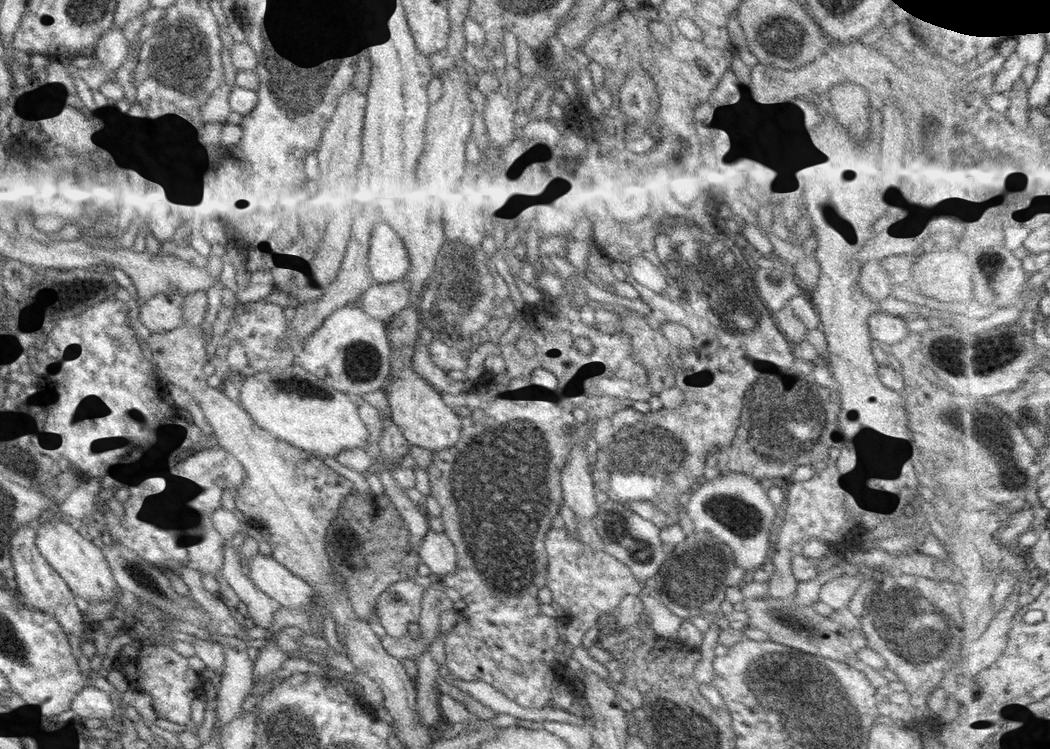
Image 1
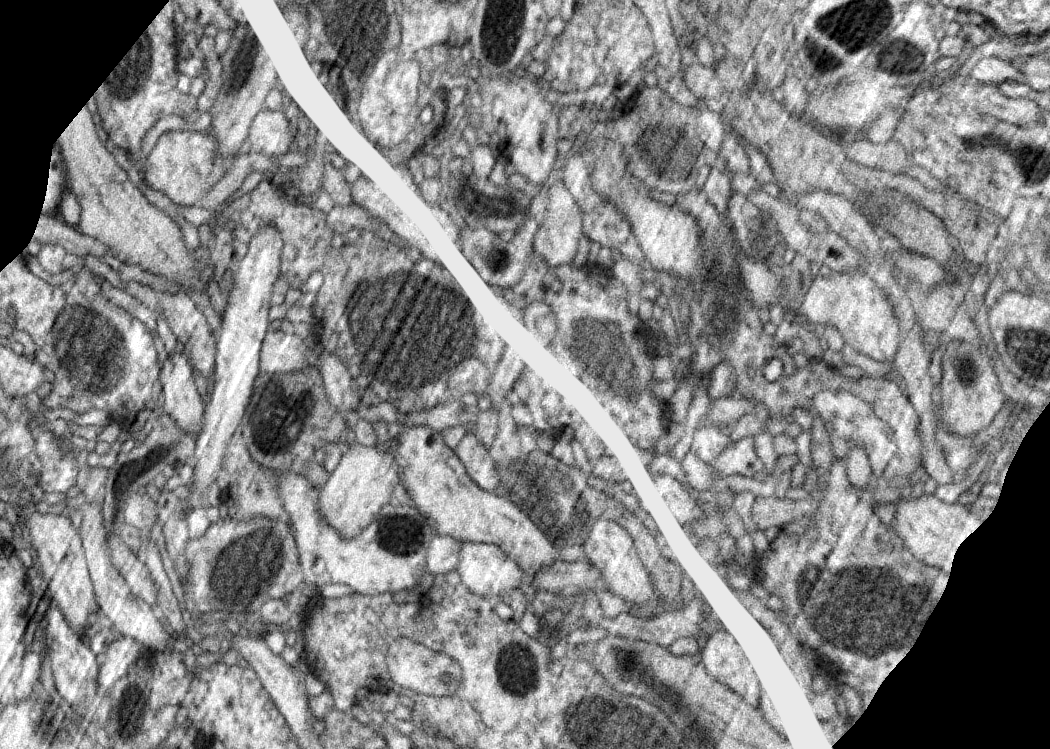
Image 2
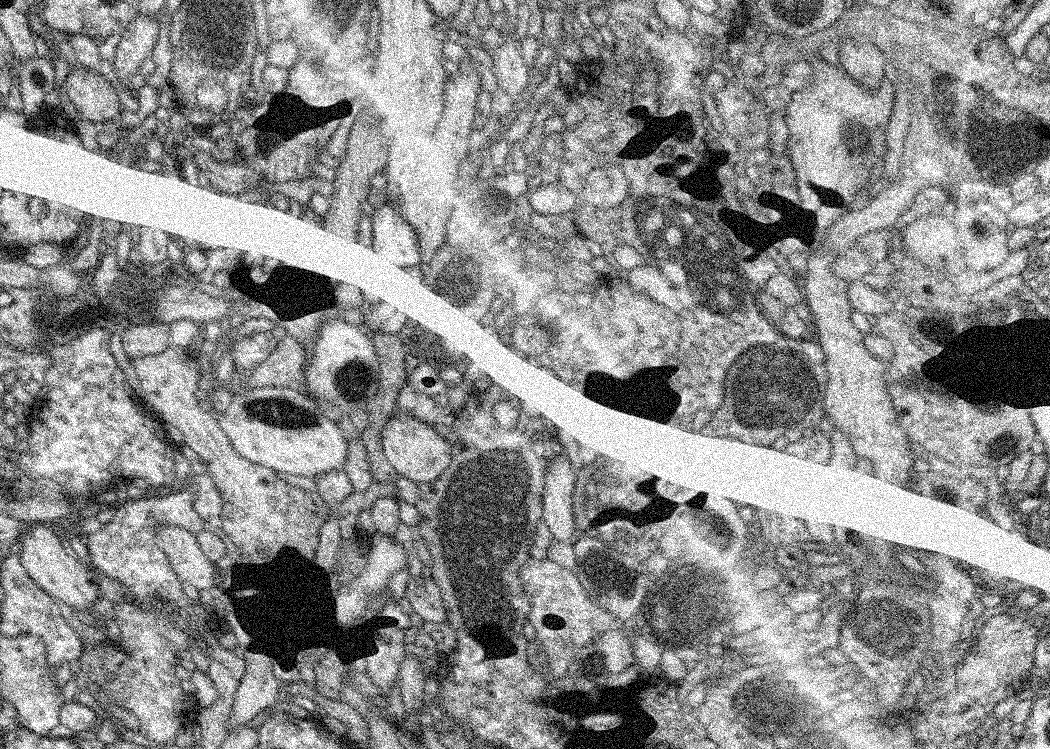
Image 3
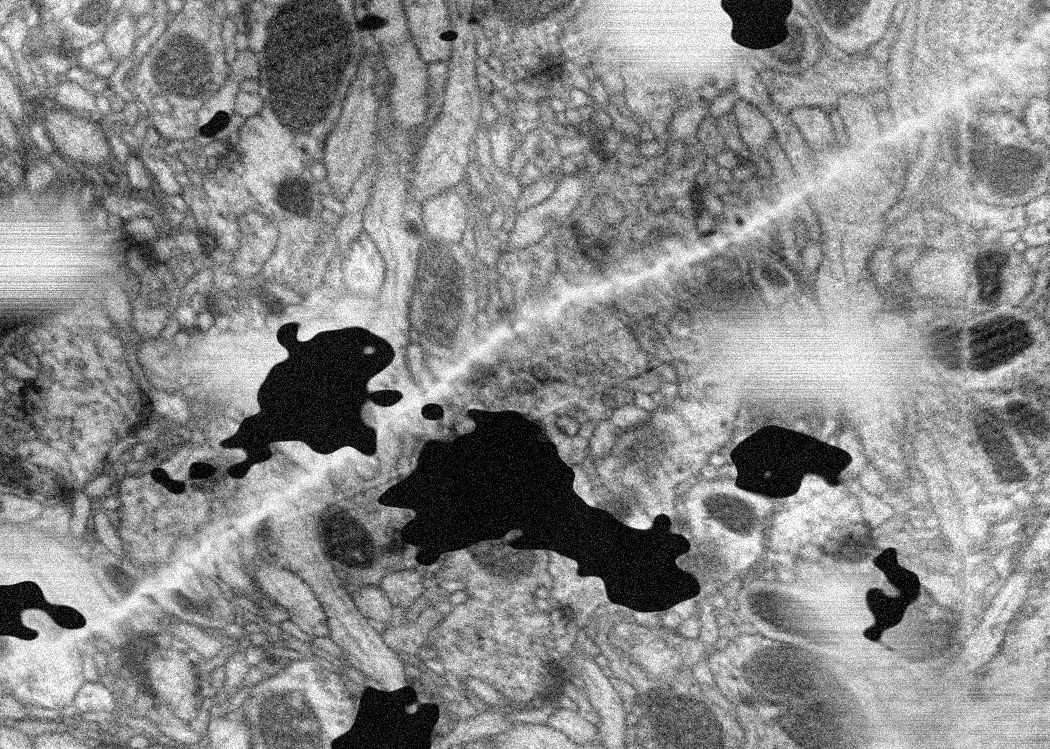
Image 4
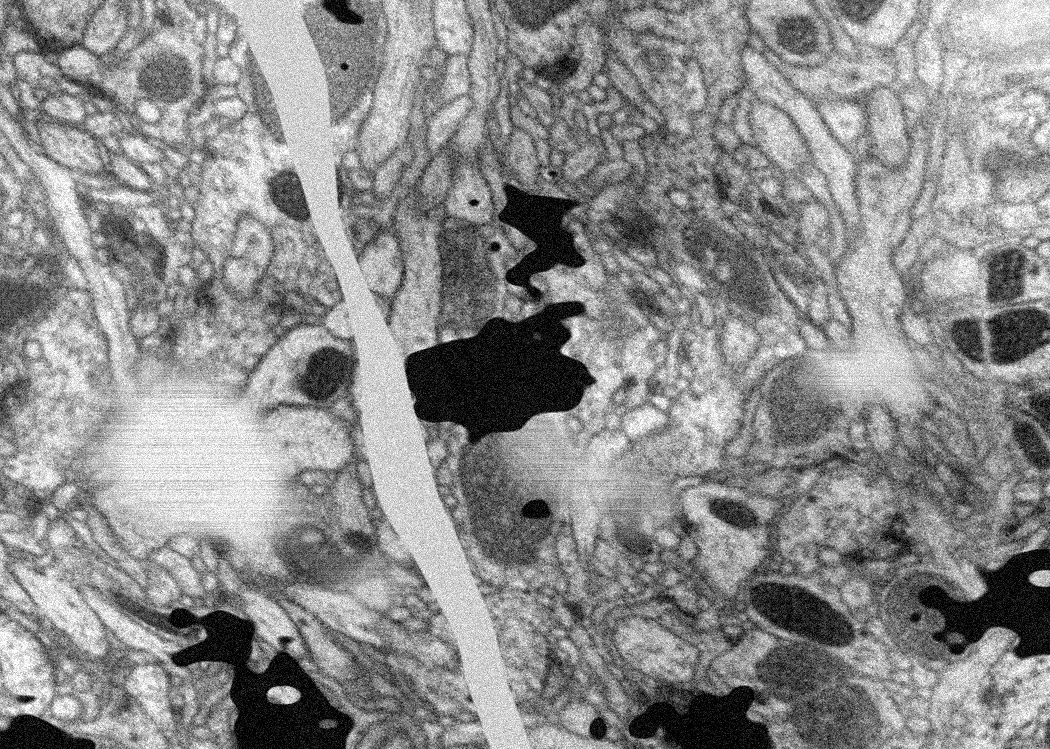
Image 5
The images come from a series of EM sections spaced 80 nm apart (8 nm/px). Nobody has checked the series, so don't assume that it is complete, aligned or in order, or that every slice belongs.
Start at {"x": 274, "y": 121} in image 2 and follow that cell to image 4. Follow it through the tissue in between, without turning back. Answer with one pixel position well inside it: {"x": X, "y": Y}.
{"x": 568, "y": 722}

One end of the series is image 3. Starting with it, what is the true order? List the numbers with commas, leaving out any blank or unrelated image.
3, 1, 4, 5, 2

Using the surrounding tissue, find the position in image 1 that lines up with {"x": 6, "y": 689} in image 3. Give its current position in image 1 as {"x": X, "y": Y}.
{"x": 12, "y": 675}

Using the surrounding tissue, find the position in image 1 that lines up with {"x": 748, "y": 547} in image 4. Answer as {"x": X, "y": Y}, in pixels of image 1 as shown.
{"x": 751, "y": 552}

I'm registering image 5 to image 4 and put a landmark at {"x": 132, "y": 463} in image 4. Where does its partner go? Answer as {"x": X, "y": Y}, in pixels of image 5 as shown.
{"x": 96, "y": 474}

